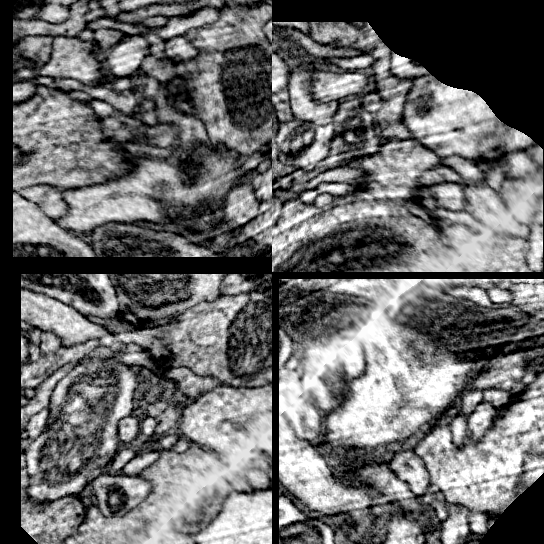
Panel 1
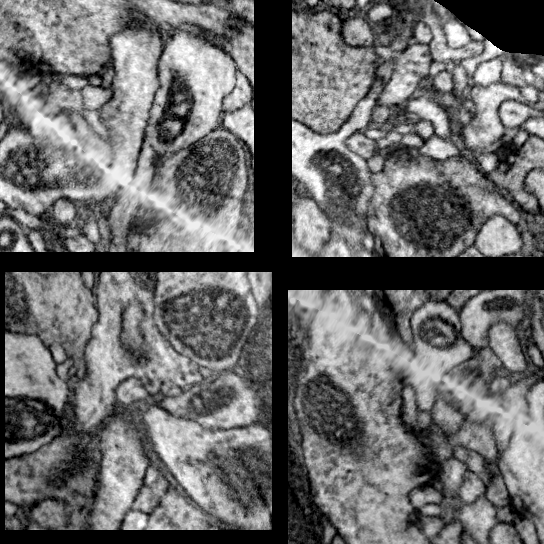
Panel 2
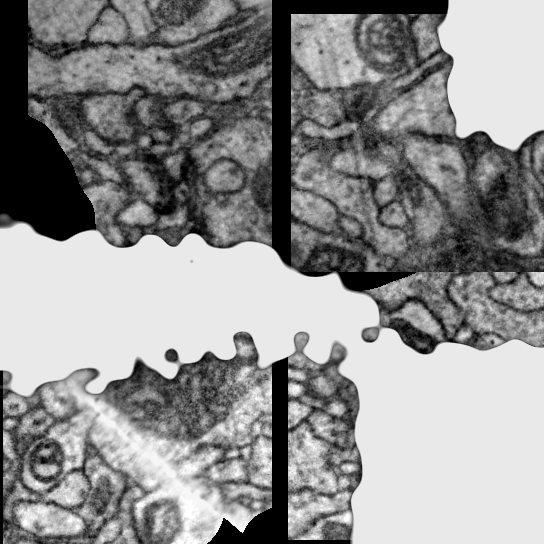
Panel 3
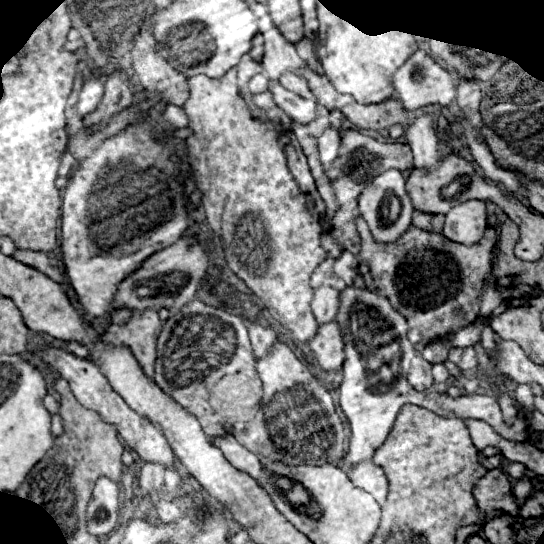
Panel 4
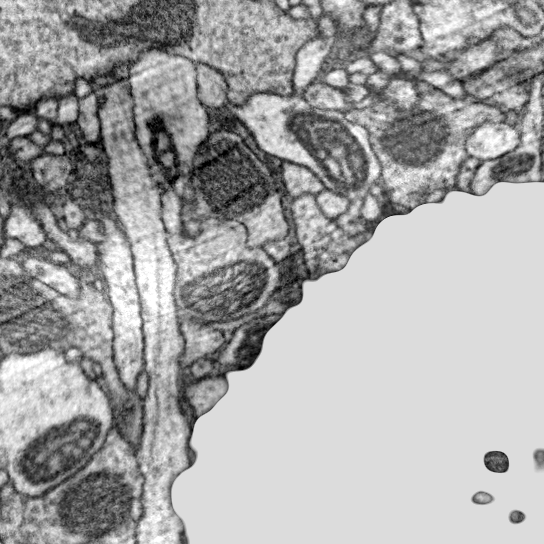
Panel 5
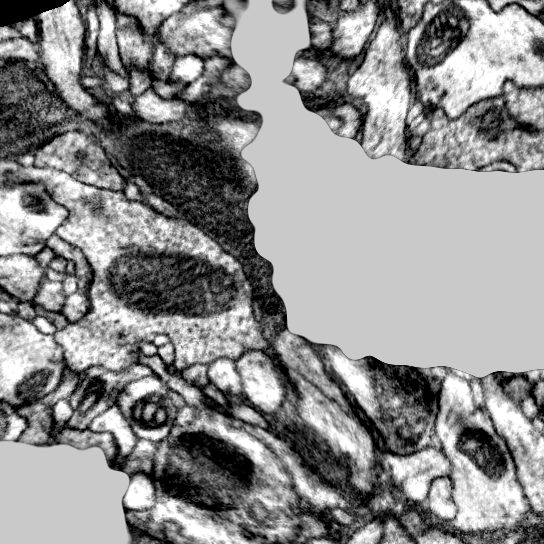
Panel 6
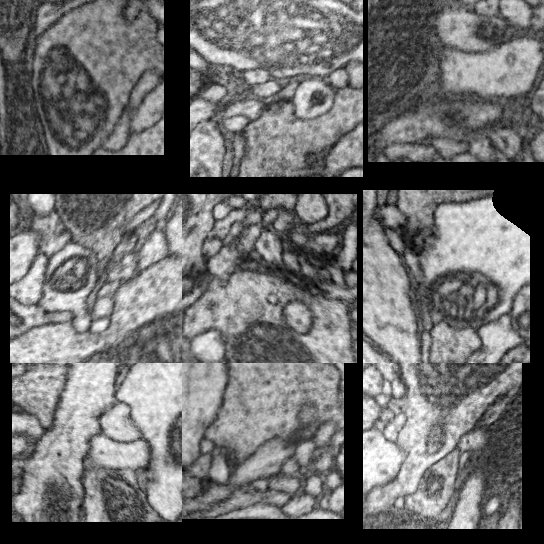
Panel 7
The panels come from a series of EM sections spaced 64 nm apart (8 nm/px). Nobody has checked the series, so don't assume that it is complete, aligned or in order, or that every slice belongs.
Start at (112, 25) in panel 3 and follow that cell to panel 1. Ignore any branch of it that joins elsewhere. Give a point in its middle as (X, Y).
(48, 196)

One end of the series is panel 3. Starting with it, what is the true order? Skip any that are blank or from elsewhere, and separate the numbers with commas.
3, 7, 6, 1, 2, 4, 5

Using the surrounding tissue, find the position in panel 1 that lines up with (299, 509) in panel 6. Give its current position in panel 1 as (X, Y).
(192, 115)

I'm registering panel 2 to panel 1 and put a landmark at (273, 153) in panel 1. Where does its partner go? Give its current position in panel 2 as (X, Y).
(418, 303)

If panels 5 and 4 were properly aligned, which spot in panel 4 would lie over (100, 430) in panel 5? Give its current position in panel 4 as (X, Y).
(23, 363)

